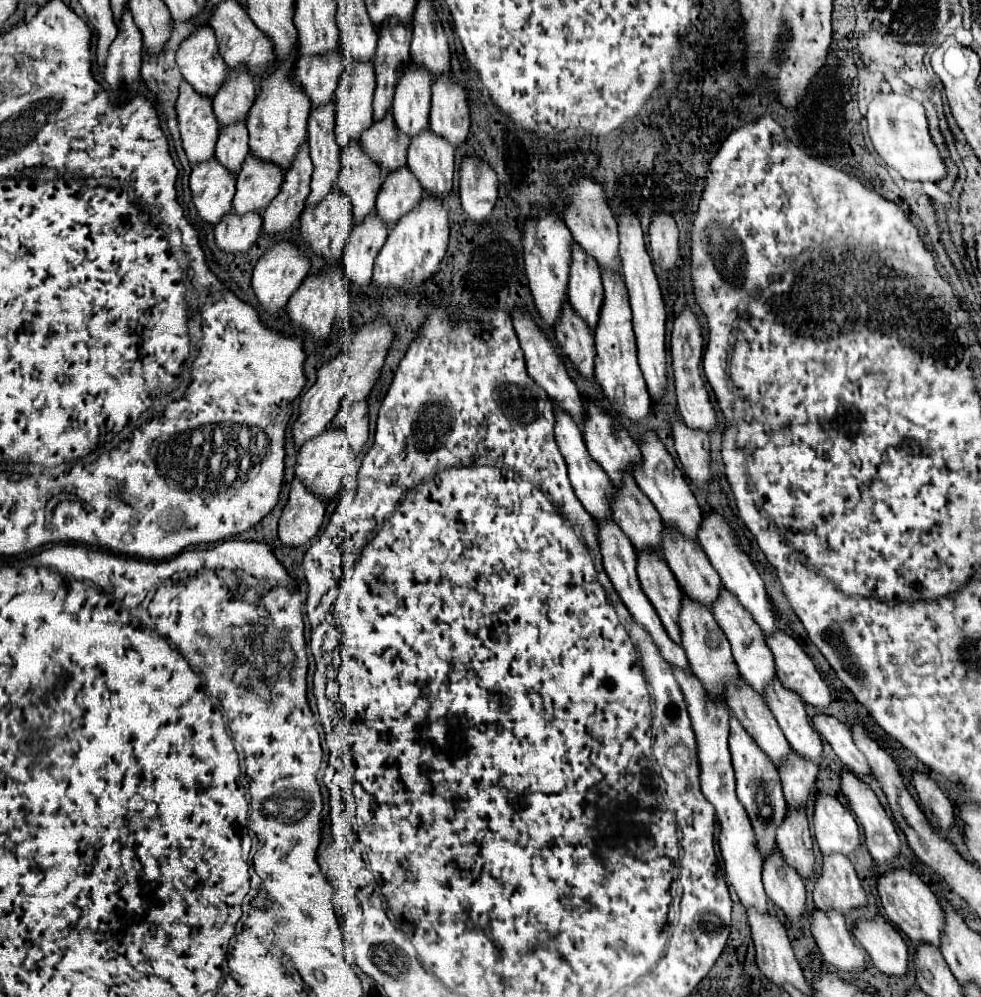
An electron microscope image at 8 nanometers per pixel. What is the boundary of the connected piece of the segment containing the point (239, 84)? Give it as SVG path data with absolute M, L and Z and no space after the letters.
M227 74L221 90L213 98L213 110L221 126L245 120L257 96L257 84L249 74Z

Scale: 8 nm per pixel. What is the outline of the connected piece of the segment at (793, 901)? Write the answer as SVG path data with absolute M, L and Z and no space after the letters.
M773 850L773 858L763 860L763 886L773 904L781 906L789 916L789 924L797 928L805 912L805 884L781 858L779 850Z

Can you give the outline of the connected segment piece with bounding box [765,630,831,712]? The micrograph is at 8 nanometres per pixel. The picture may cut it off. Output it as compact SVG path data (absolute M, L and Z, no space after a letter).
M777 630L773 638L765 638L765 642L773 652L777 678L787 688L797 692L803 698L803 702L825 712L831 702L829 688L819 676L811 658L801 650L801 646L781 630Z

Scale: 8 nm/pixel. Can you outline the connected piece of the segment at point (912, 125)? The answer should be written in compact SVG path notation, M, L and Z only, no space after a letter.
M877 94L867 110L869 136L885 164L895 168L905 180L939 182L947 176L947 166L929 134L925 108L913 108L913 102L905 94Z

